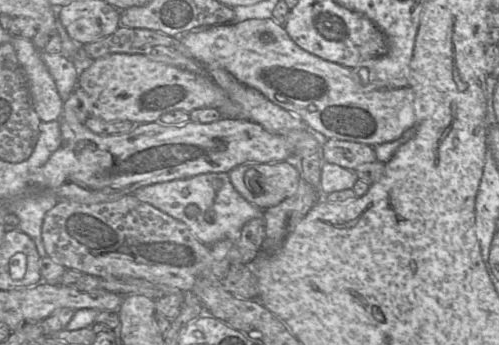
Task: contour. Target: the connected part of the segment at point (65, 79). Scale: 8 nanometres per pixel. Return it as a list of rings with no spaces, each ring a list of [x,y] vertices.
[[[41,50],[41,57],[55,81],[58,94],[65,102],[77,87],[79,69],[72,59],[62,54],[51,55]]]

